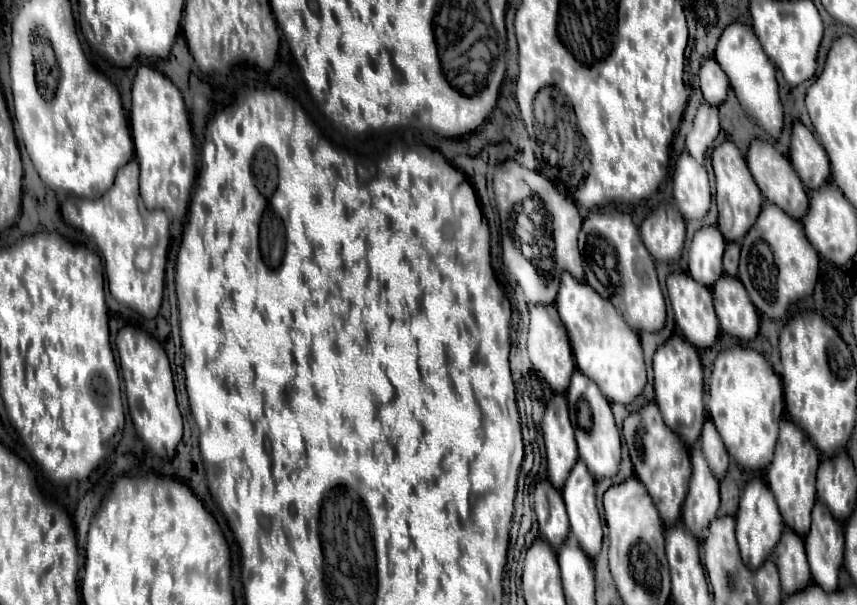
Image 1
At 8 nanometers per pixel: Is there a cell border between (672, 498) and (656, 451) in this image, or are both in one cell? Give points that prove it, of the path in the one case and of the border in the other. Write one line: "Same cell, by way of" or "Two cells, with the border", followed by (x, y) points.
Same cell, by way of (671, 497), (665, 474)

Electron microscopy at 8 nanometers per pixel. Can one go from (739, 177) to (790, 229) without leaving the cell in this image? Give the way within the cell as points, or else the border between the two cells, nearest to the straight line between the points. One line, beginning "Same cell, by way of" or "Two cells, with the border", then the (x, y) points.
Two cells, with the border (741, 243), (746, 232), (758, 219), (764, 199)

